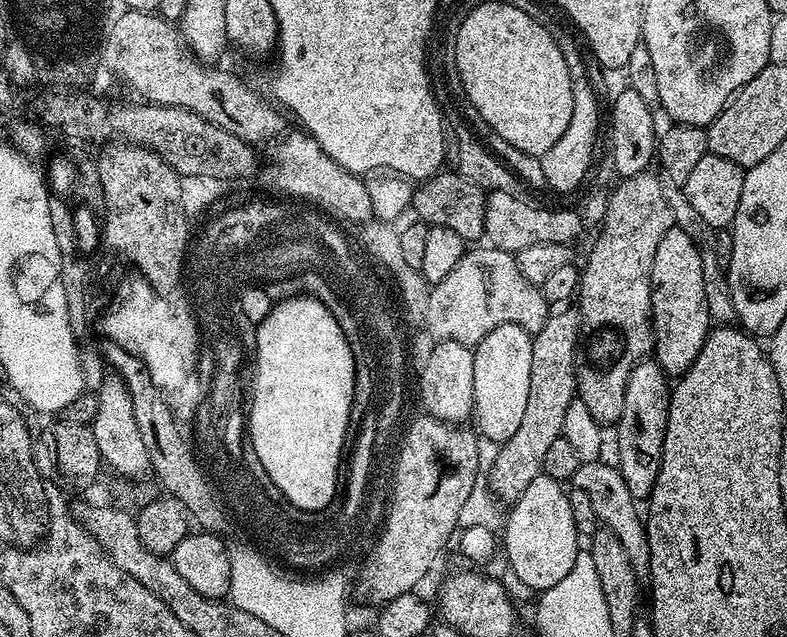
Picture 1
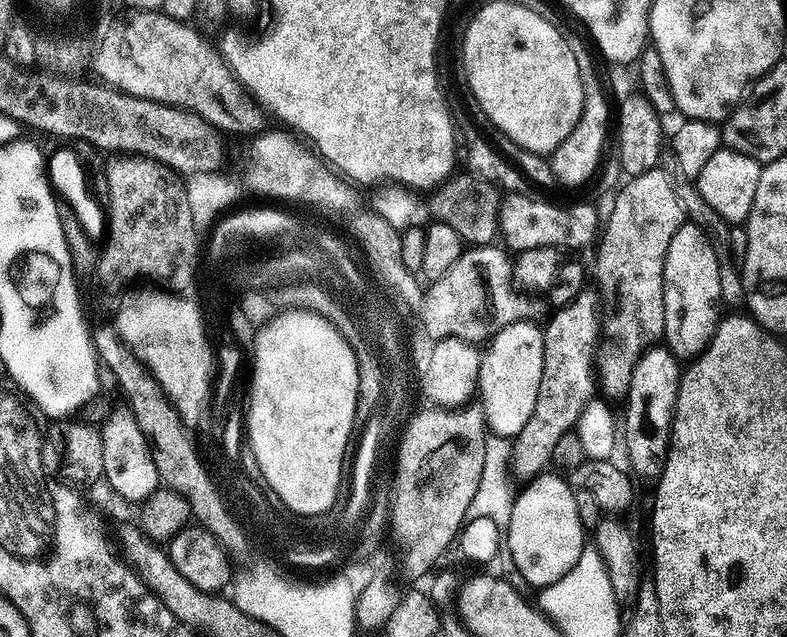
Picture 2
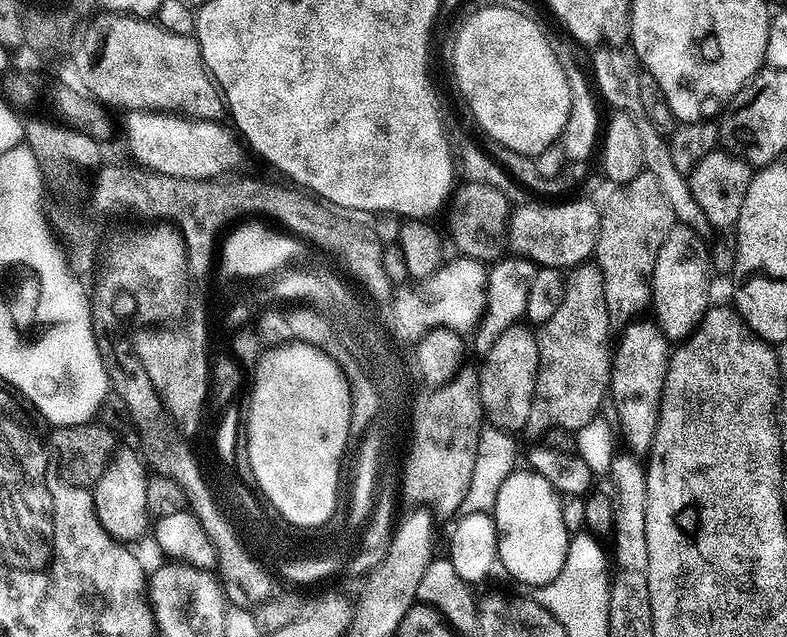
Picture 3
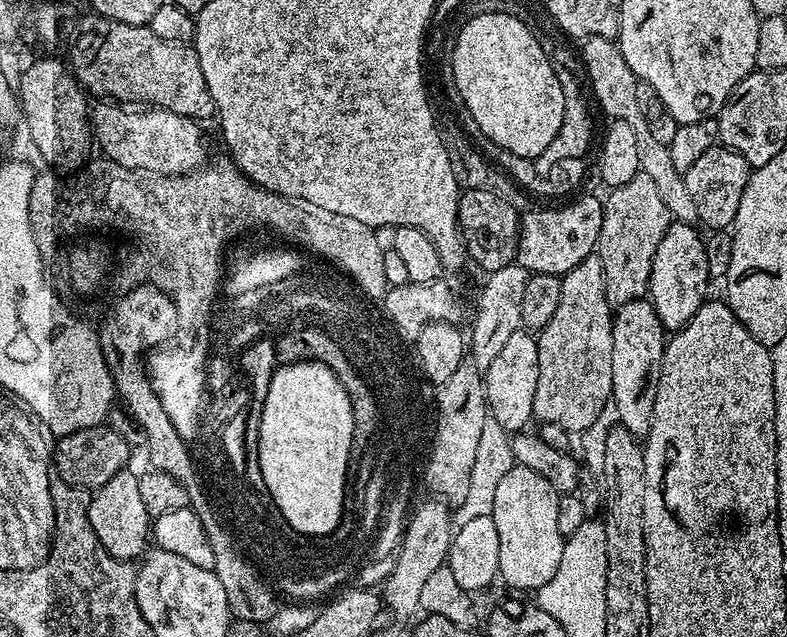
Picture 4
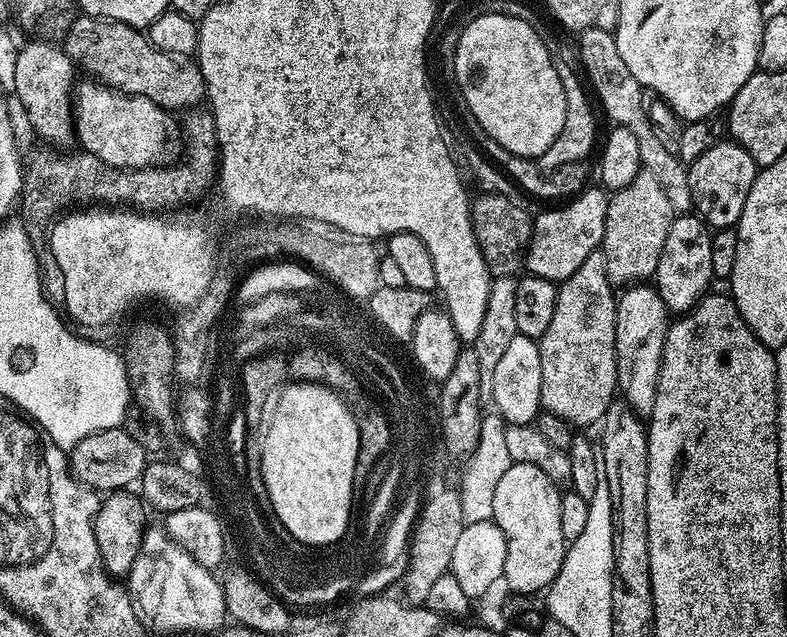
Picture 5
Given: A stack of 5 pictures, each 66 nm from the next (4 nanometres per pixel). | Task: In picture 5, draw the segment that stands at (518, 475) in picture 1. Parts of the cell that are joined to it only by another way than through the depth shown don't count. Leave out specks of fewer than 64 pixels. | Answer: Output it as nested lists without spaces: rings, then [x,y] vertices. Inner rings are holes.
[[[603,251],[592,252],[590,258],[586,258],[586,262],[582,262],[582,266],[574,270],[574,274],[570,274],[570,278],[559,281],[556,293],[558,302],[554,306],[554,318],[550,321],[546,334],[542,334],[538,342],[542,358],[540,407],[543,411],[562,418],[567,424],[596,426],[604,419],[618,392],[616,387],[616,302],[618,296],[614,291],[614,285],[608,281]]]

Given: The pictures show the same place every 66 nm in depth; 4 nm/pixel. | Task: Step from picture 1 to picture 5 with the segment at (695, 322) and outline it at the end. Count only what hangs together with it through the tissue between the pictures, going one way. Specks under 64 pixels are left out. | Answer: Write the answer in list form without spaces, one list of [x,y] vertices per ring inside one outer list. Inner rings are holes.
[[[695,214],[673,215],[672,225],[662,245],[662,258],[658,258],[654,287],[668,308],[669,313],[691,312],[699,300],[709,291],[708,283],[714,277],[710,266],[710,242],[712,232],[707,224]]]

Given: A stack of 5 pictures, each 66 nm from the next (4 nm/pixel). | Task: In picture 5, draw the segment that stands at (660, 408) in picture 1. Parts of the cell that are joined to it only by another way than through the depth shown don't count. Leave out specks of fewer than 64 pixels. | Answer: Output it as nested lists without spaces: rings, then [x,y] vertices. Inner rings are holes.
[[[641,282],[619,293],[616,302],[616,387],[623,403],[640,418],[651,417],[654,410],[662,350],[669,327],[670,313],[655,287]]]

